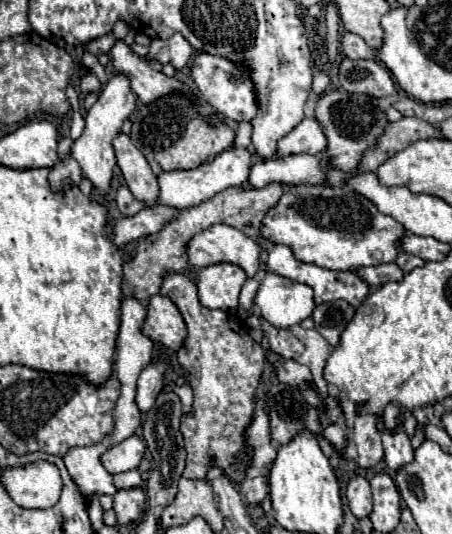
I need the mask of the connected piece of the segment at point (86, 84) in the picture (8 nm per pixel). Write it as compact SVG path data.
M86 74L82 80L80 80L80 92L82 94L90 94L90 92L100 92L102 84L100 80L94 76L94 74Z

